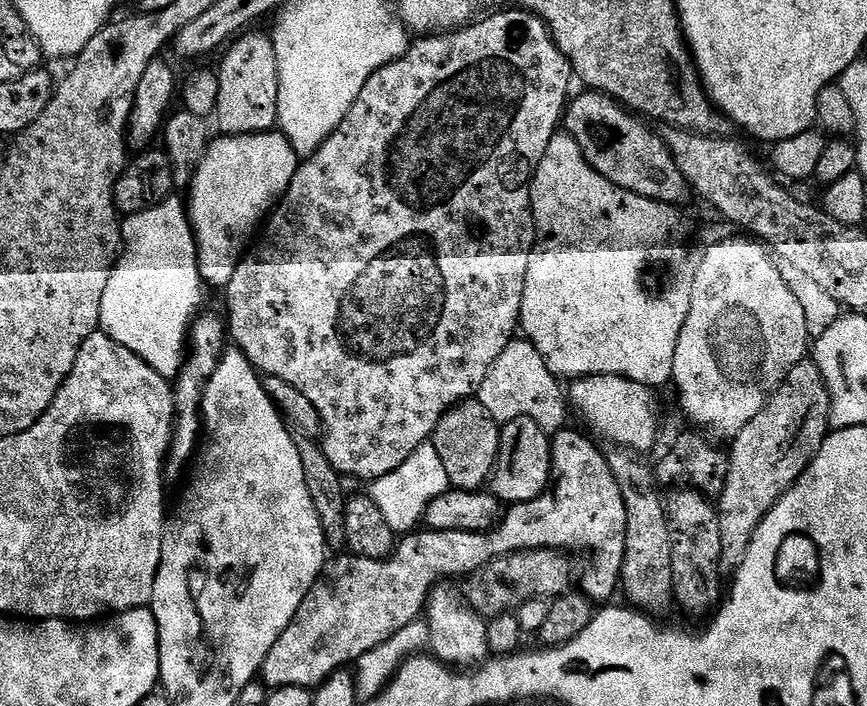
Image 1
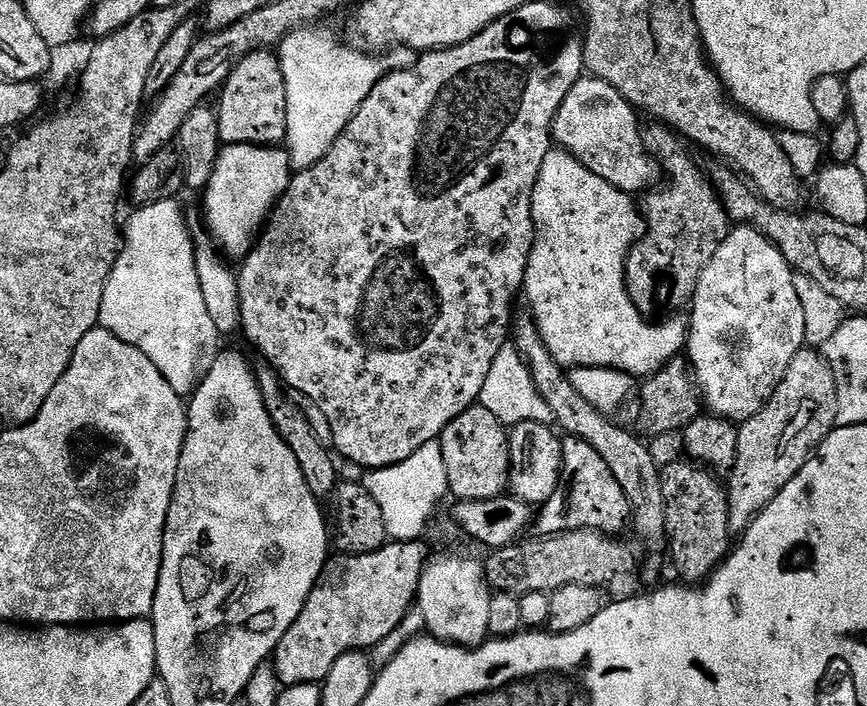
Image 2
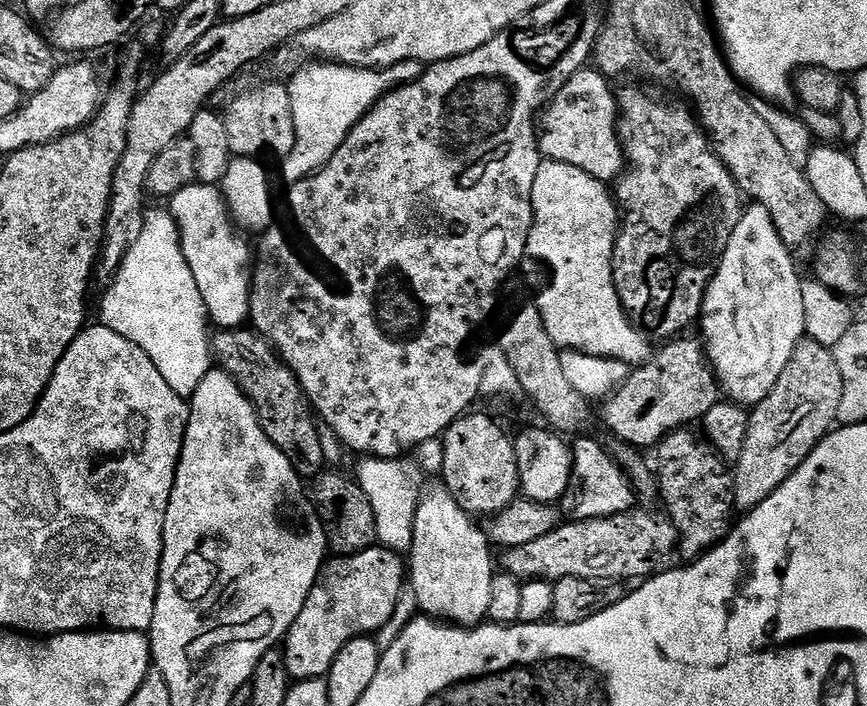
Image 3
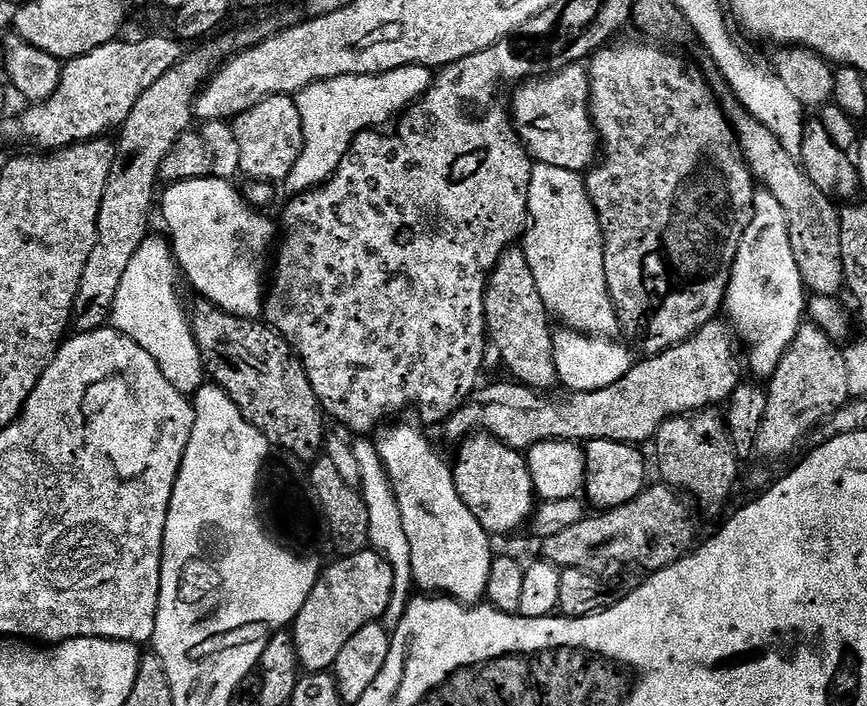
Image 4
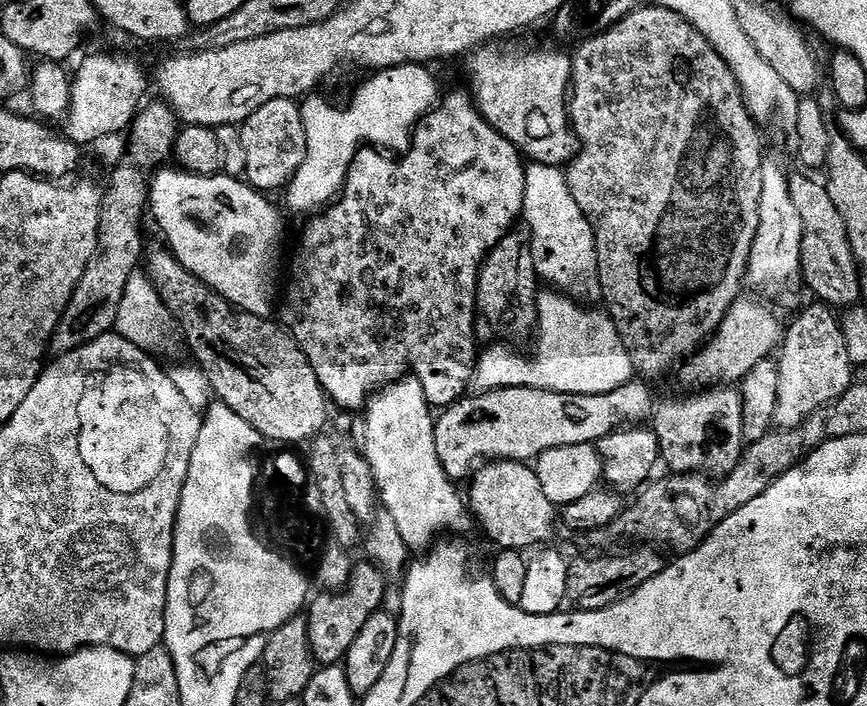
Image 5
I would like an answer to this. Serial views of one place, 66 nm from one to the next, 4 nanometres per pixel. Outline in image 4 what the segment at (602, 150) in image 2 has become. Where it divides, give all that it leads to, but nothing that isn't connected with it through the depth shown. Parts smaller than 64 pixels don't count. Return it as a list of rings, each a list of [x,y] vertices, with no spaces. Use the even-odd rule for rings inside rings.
[[[583,63],[566,66],[561,72],[553,72],[551,76],[529,79],[521,83],[515,92],[516,97],[510,100],[510,115],[517,136],[535,163],[558,166],[558,170],[570,170],[581,174],[587,173],[597,163],[598,137],[596,125],[592,123],[590,107],[592,87],[588,81],[588,69]]]

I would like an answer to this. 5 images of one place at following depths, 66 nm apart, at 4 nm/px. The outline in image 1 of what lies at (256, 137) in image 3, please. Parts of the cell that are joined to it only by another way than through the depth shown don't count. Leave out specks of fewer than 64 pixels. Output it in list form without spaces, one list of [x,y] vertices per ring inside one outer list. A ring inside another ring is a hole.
[[[248,30],[223,49],[224,61],[218,67],[218,106],[214,121],[226,136],[271,132],[278,118],[278,54],[267,31]]]

